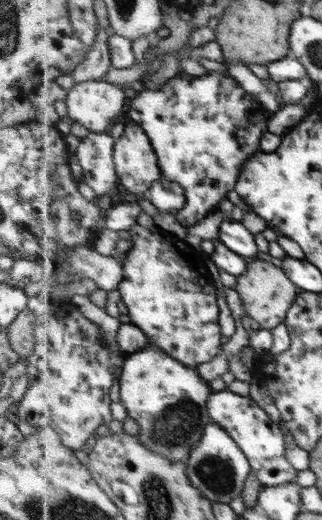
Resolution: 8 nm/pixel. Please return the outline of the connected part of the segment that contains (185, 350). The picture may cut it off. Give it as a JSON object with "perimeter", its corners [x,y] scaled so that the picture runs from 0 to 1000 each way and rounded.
{"perimeter":[[[419,433],[398,442],[410,456],[410,475],[394,483],[385,537],[366,558],[376,575],[398,590],[398,608],[466,650],[469,665],[512,675],[528,687],[571,696],[584,706],[609,708],[615,700],[649,696],[693,669],[693,642],[680,627],[680,585],[674,585],[674,552],[661,531],[637,508],[640,494],[615,483],[612,473],[584,469],[519,444],[488,438],[447,438]]]}

